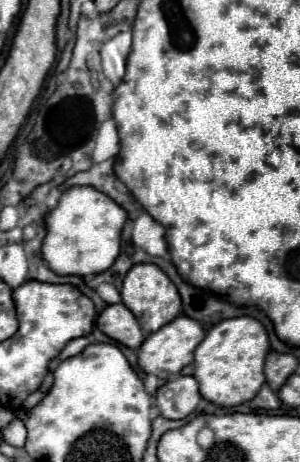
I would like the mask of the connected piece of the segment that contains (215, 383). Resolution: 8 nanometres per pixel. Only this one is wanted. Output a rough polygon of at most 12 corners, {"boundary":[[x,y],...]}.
{"boundary":[[250,316],[210,328],[194,352],[202,398],[250,402],[270,344]]}

